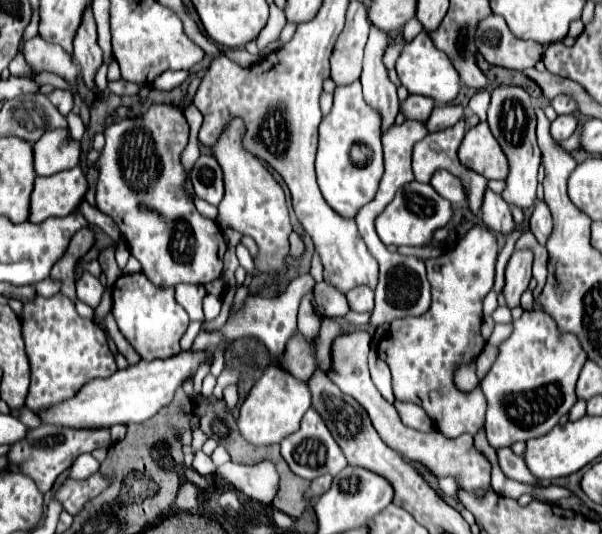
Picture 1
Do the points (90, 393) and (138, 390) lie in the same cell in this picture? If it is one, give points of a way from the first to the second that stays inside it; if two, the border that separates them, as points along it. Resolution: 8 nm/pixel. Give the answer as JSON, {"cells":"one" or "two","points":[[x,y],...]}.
{"cells":"one","points":[[114,389]]}

